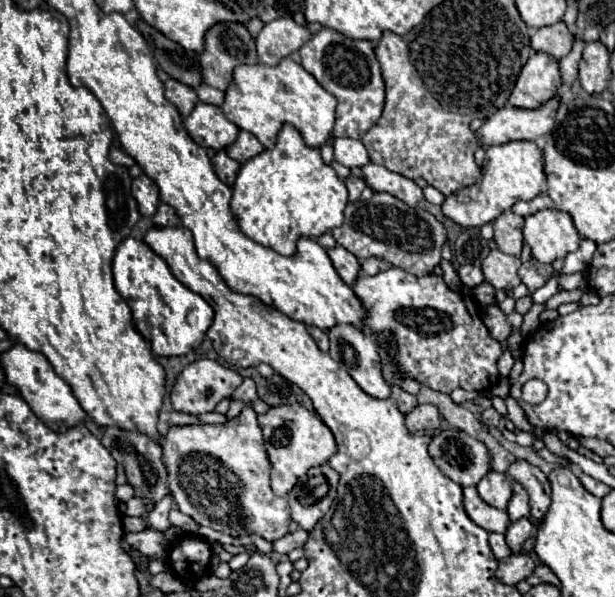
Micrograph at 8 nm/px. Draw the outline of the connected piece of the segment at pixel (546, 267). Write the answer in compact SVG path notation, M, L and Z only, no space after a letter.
M524 244L520 260L522 260L522 266L520 266L520 270L518 270L520 280L522 280L522 284L526 284L528 292L534 294L538 288L542 288L542 286L548 282L548 278L552 276L554 268L552 268L552 264L542 264L542 262L538 262L538 260L532 256L528 244Z

